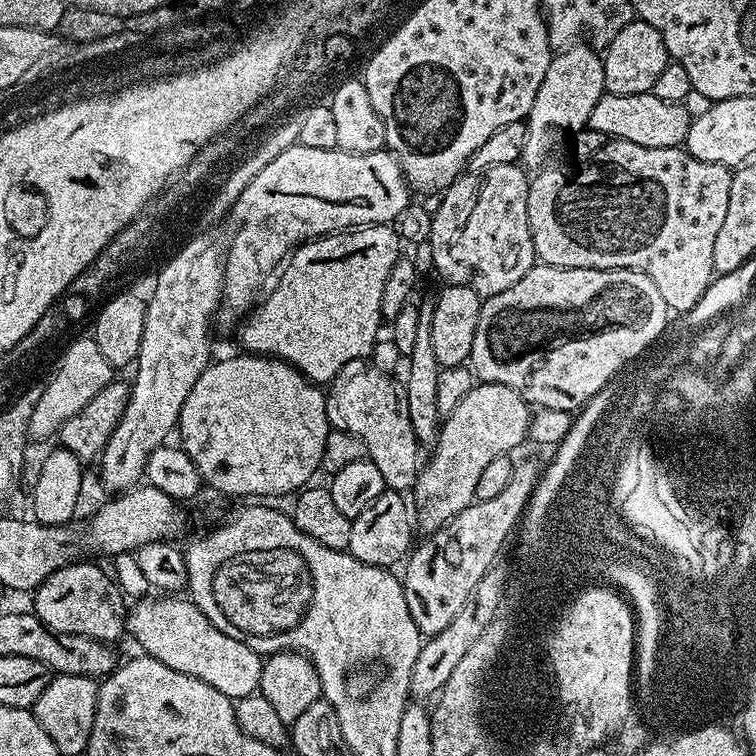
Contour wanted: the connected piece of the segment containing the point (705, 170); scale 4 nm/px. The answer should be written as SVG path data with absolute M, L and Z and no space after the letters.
M609 139L608 143L598 148L592 158L576 172L573 180L560 180L560 172L553 166L545 167L537 171L531 177L528 185L528 217L530 218L530 234L534 242L537 261L541 264L558 266L559 268L597 268L598 270L610 270L611 268L629 268L635 272L646 274L654 286L662 294L662 302L673 313L688 312L712 284L714 273L714 242L718 238L718 230L722 230L722 222L726 222L726 205L730 202L730 182L733 169L718 162L698 162L683 147L678 148L651 148L650 146L638 146L638 142L626 142L625 140Z

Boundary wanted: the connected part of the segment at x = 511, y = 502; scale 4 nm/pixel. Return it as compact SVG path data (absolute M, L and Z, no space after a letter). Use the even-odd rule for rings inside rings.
M532 460L513 463L510 482L506 482L506 487L497 496L476 500L437 532L427 533L424 541L413 547L403 565L402 583L406 606L410 606L410 618L414 618L425 637L436 636L454 622L454 614L462 610L474 586L478 586L489 568L497 563L496 555L503 550L508 535L511 537L519 524L541 471L541 465Z

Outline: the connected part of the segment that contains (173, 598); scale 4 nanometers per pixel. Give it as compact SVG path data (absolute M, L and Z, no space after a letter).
M164 594L160 600L140 598L127 609L126 632L140 643L139 651L145 656L158 658L158 662L194 677L201 685L209 684L216 692L229 696L232 702L241 700L260 687L264 660L260 653L250 650L246 642L222 634L191 599L176 594Z

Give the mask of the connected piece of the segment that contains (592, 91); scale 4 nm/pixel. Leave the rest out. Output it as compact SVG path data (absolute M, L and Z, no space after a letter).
M584 42L568 45L559 54L553 55L550 70L538 86L538 95L534 97L534 106L526 121L526 143L522 145L519 163L528 170L540 170L549 163L548 155L560 143L582 131L590 118L590 110L598 102L604 91L604 61L597 49Z

